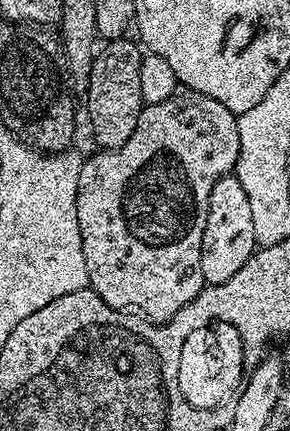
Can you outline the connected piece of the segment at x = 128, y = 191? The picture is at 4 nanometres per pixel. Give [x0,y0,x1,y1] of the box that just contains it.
[76,88,239,324]

